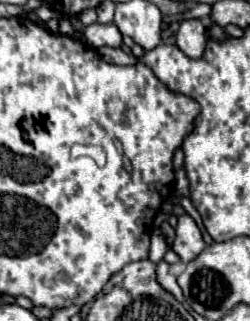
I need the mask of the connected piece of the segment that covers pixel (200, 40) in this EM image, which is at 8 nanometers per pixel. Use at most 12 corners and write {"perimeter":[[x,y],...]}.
{"perimeter":[[184,20],[176,44],[190,58],[200,58],[206,42],[206,26]]}

